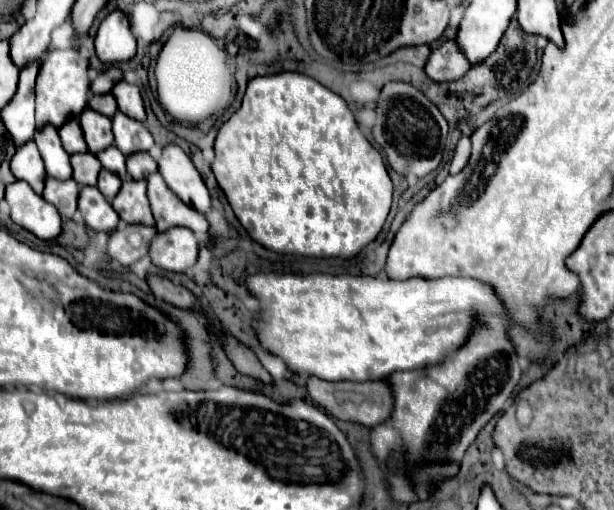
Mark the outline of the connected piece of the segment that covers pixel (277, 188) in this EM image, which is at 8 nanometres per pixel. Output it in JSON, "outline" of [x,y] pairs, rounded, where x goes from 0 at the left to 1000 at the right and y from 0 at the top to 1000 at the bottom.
{"outline":[[[453,141],[440,149],[417,149],[404,161],[404,173],[394,192],[394,208],[365,239],[352,267],[352,310],[345,318],[345,337],[365,373],[381,420],[388,424],[391,439],[401,447],[401,455],[417,471],[420,478],[459,494],[459,498],[489,498],[489,502],[515,502],[515,506],[573,506],[580,502],[593,482],[599,482],[622,451],[629,424],[635,416],[638,396],[638,353],[632,345],[629,322],[622,302],[596,275],[596,267],[586,259],[580,231],[573,216],[567,212],[564,196],[554,196],[554,184],[541,180],[537,173],[524,169],[511,153],[489,145],[489,141]]]}

